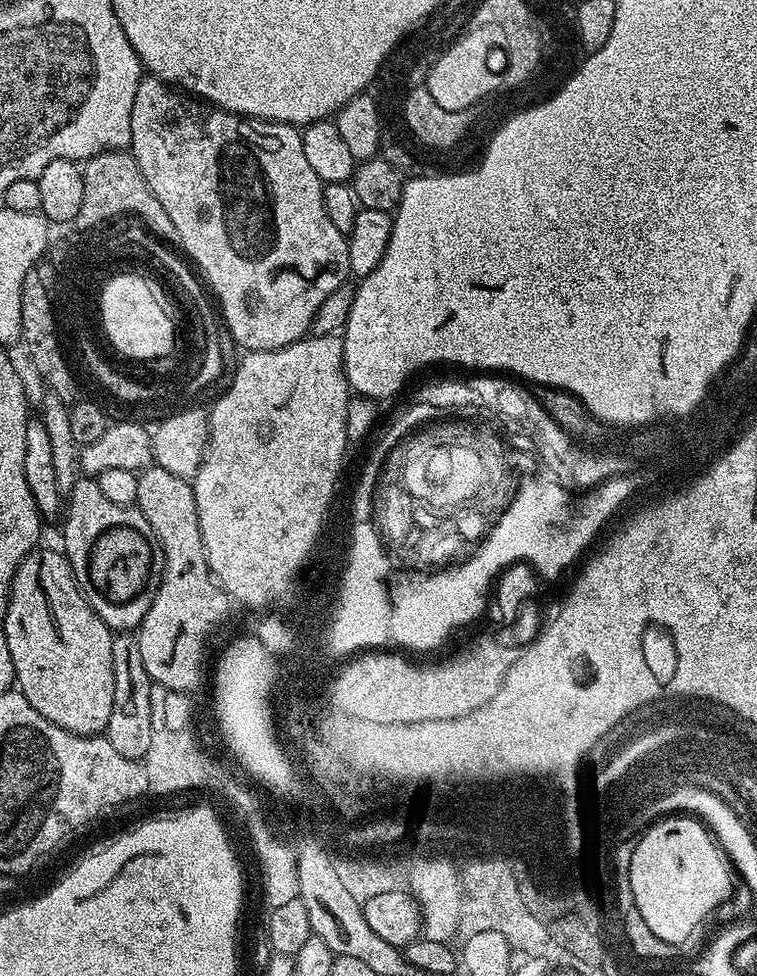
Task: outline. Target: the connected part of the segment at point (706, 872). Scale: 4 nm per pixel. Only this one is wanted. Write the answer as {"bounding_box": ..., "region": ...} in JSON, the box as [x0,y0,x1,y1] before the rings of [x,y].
{"bounding_box":[634,814,732,940],"region":[[[673,814],[663,817],[658,826],[644,832],[644,845],[637,852],[634,882],[638,902],[644,907],[644,916],[649,927],[663,940],[680,940],[679,936],[689,936],[692,924],[698,924],[700,916],[712,908],[712,904],[732,886],[728,871],[728,857],[721,858],[713,854],[715,842],[711,840],[711,832],[703,821],[691,814]]]}

